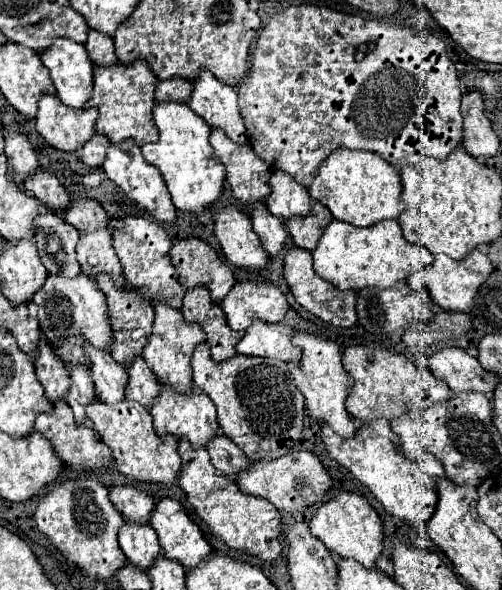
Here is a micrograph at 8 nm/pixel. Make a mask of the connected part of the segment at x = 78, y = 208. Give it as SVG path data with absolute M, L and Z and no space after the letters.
M82 198L72 200L70 208L66 210L64 220L68 224L72 224L74 228L78 228L78 232L90 232L90 230L98 230L98 228L108 228L110 232L114 230L110 226L110 216L94 200L82 200Z

